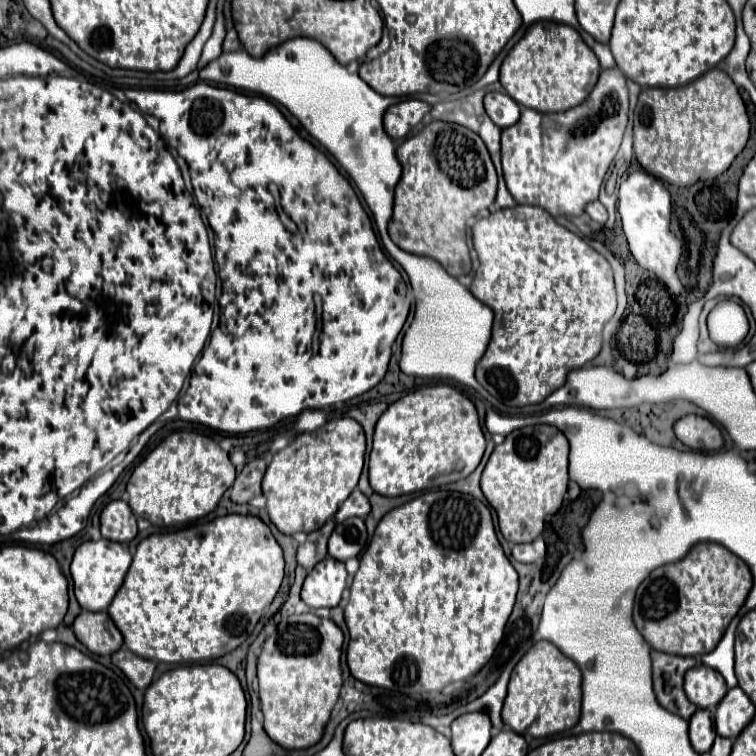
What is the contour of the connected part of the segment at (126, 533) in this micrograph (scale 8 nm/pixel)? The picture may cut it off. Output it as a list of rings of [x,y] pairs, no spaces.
[[[111,501],[101,511],[101,535],[117,543],[129,543],[137,535],[135,515],[125,501]]]

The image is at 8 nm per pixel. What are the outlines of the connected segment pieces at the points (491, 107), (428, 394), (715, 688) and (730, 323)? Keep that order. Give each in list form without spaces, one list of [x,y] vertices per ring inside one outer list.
[[[499,91],[485,95],[485,111],[491,117],[491,121],[501,129],[517,123],[519,119],[519,105],[507,93]]]
[[[451,385],[421,387],[387,407],[375,427],[369,459],[373,491],[387,497],[407,495],[465,479],[485,453],[485,435],[473,401]]]
[[[699,665],[687,671],[685,693],[689,701],[695,703],[699,709],[709,709],[709,707],[715,707],[725,697],[727,685],[719,671]]]
[[[725,299],[719,301],[707,315],[709,337],[719,347],[735,347],[749,333],[749,321],[741,305]]]

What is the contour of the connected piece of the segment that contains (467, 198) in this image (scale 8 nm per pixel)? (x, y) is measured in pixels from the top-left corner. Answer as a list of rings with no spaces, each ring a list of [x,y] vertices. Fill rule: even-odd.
[[[431,121],[399,145],[397,159],[403,165],[403,175],[395,189],[395,209],[389,223],[393,243],[407,253],[433,257],[453,277],[467,275],[471,271],[465,243],[467,219],[487,209],[497,195],[497,171],[485,143],[467,127]]]

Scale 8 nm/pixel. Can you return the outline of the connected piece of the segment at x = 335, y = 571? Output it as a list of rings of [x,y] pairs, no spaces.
[[[327,557],[317,563],[307,575],[301,591],[301,599],[317,609],[317,607],[337,607],[347,587],[347,569],[341,561]]]

